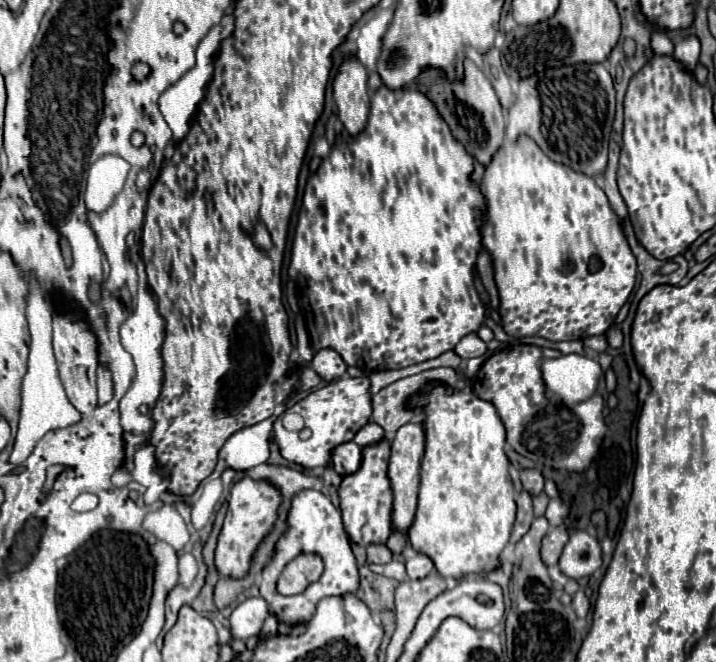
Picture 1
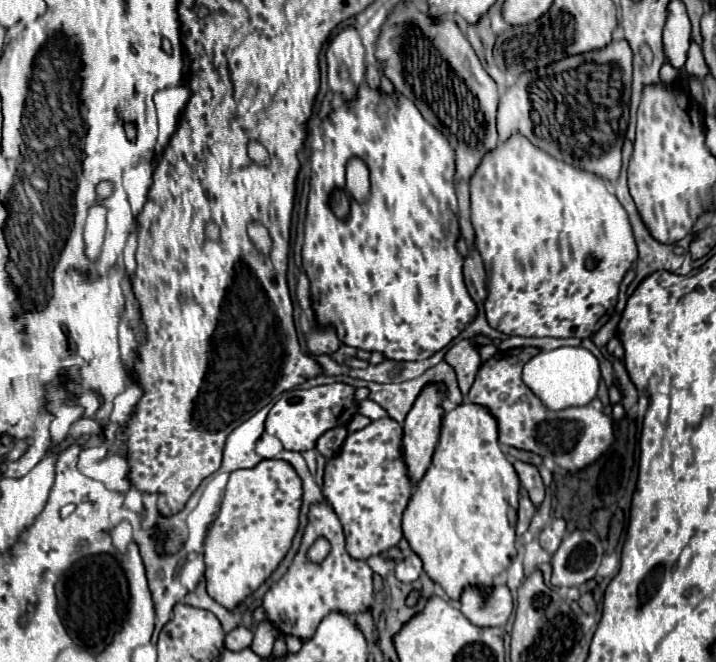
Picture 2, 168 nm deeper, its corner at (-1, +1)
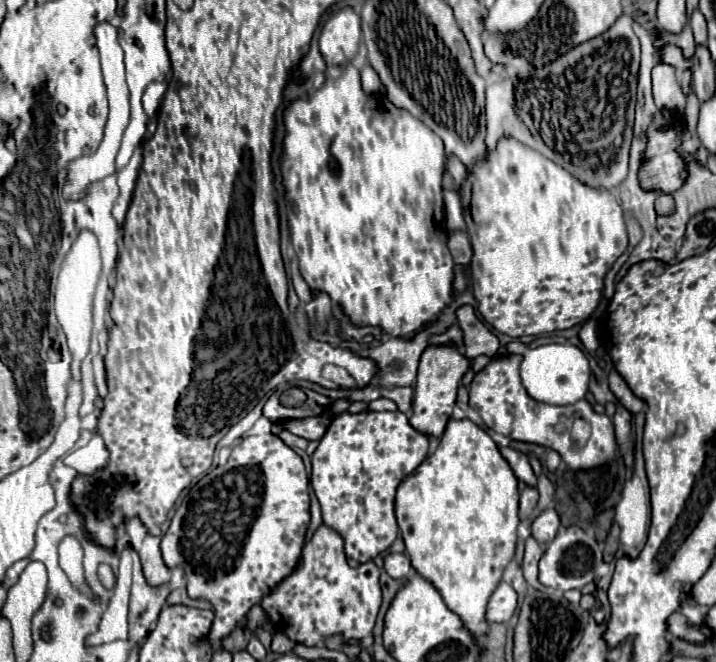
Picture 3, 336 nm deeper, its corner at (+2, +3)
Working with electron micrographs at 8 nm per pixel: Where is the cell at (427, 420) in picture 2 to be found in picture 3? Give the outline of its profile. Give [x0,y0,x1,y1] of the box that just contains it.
[408,347,470,439]

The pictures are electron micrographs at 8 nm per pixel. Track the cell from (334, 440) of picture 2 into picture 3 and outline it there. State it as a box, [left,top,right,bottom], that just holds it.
[272,417,330,441]

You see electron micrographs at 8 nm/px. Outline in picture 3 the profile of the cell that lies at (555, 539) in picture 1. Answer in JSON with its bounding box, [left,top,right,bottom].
[532,509,560,545]

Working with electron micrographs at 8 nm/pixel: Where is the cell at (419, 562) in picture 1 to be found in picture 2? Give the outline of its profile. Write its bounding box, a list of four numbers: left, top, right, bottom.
[395,553,423,583]

